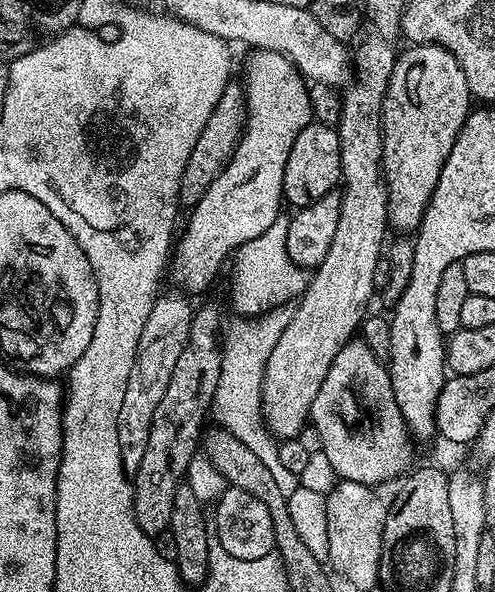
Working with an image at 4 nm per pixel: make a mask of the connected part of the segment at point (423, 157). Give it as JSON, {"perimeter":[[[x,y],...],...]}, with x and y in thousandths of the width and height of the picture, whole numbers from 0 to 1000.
{"perimeter":[[[836,74],[820,83],[828,84],[802,93],[772,177],[772,297],[780,302],[784,331],[782,370],[804,392],[836,392],[851,383],[881,304],[889,304],[897,270],[905,270],[905,257],[913,257],[913,243],[921,243],[921,230],[929,230],[929,216],[937,216],[954,184],[954,160],[937,115],[929,115],[913,88],[895,78],[867,74]]]}

